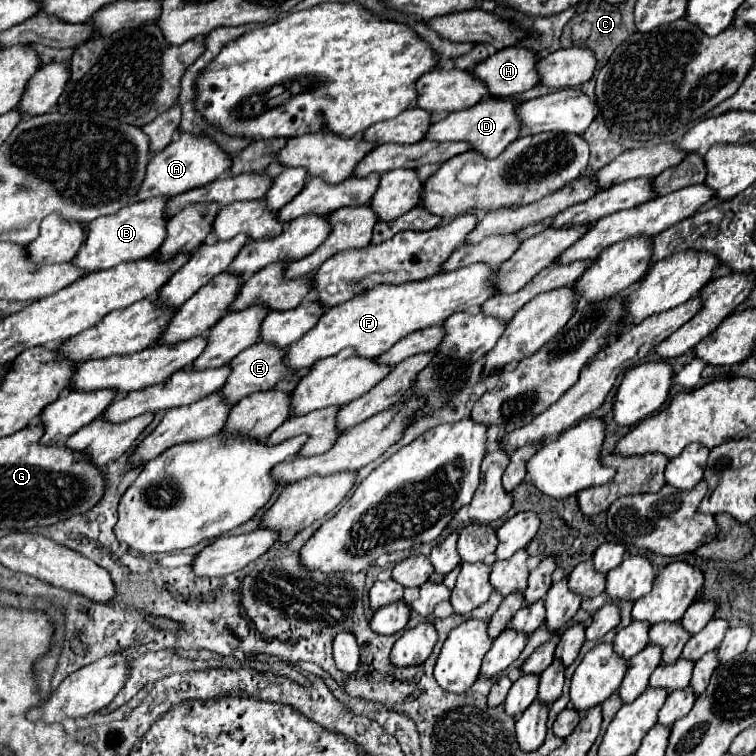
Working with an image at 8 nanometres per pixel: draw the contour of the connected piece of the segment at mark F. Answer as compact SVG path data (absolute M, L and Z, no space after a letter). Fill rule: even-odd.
M474 264L456 272L436 274L428 280L378 284L374 288L368 288L362 294L350 298L348 302L326 308L318 324L308 330L298 342L288 346L284 360L292 370L302 370L310 368L316 360L338 354L344 348L352 348L360 358L372 360L410 332L442 324L450 314L478 308L484 300L492 296L492 274L494 270L490 266Z

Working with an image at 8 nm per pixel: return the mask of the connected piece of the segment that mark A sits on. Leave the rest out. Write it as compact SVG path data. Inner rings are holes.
M178 134L178 140L172 140L162 152L158 152L150 162L146 176L138 188L138 200L148 200L156 196L178 196L182 192L188 192L192 188L200 188L208 184L210 180L220 178L228 170L228 160L232 160L228 154L224 154L212 140L192 134Z

